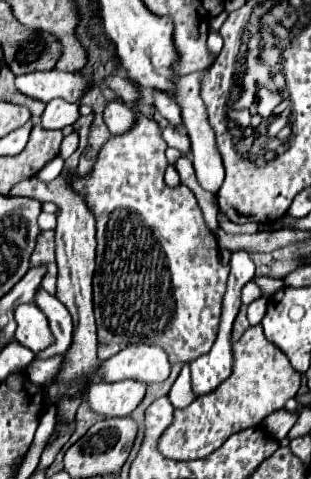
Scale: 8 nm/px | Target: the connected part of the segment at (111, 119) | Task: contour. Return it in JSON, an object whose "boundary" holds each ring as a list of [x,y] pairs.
{"boundary":[[[112,101],[112,103],[108,103],[108,107],[104,111],[104,121],[106,121],[112,135],[120,135],[120,133],[126,133],[126,131],[132,129],[136,115],[124,103]]]}

